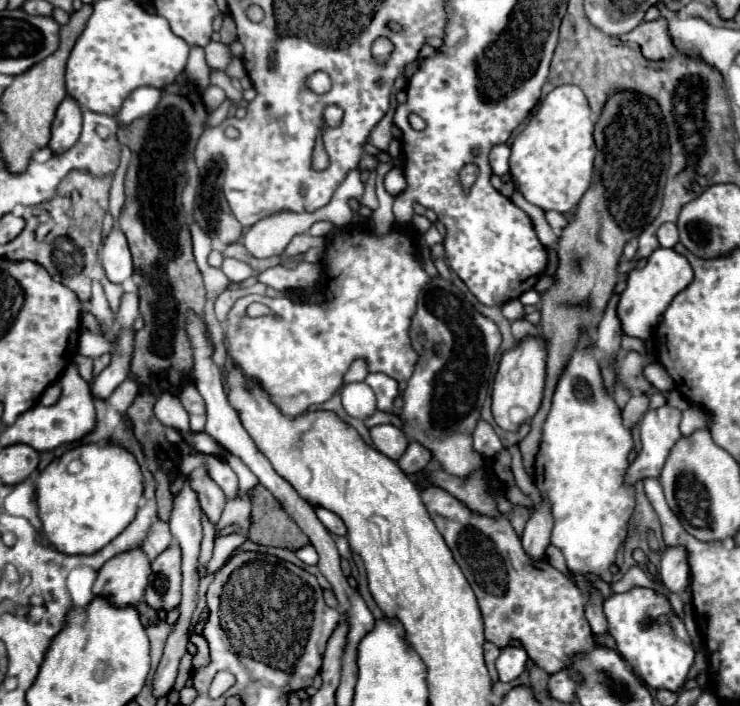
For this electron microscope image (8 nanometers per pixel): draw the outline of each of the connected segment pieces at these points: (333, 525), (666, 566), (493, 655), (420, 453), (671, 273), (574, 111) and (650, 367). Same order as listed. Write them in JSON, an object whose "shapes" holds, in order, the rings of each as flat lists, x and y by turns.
{"shapes":[[[316,507,316,515,318,515,318,519,322,521,322,525,330,533,334,533,334,535,346,535,346,525,344,525,344,521,336,513,332,513,332,511,324,509,324,507]],[[680,547,666,549,660,563,660,579,668,593,684,593,688,589,688,561]],[[486,641,484,643,484,659,486,659,486,667,490,671,490,677,494,681,498,681,498,673,496,673,496,659,498,659,498,655,500,655,500,649,496,645,492,645,490,641]],[[410,441,408,449,406,449,406,453,400,457,398,465,400,465,400,469,402,469,404,473,414,475,414,473,426,469,426,465,430,463,430,459,432,459,430,449,426,449,426,447,424,447,422,443,418,443,418,441]],[[656,249,642,269,632,269,628,273,626,289,620,293,620,301,616,307,618,319,622,323,622,331,630,337,648,339,658,325,660,315,672,303,672,299,684,291,692,283,692,267,686,257,678,255,674,249]],[[560,85,546,95,524,131,512,143,510,175,526,201,544,209,572,211,592,179,596,145,592,139,594,115,580,87]],[[648,363,644,367,644,377,652,383,652,387,656,387,658,391,670,391,674,389,674,381,672,377,668,377,666,369,660,363]]]}

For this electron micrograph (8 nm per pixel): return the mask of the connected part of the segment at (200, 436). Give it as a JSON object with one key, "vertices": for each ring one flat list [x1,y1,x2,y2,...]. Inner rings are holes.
{"vertices":[[188,433,186,441,198,451,198,453,212,453,224,457,224,451,218,447,218,443,208,433]]}

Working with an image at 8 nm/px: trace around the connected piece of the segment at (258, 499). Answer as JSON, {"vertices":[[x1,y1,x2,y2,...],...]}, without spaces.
{"vertices":[[262,485,254,487,254,509,252,509,252,525,248,531,250,541,260,545,274,545,296,551,308,543,308,537,296,525,296,521,278,505,272,493]]}

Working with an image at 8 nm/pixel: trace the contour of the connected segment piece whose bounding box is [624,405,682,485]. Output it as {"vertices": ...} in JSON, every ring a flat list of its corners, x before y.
{"vertices":[[662,405,658,409,646,411,640,423,642,451,624,473,626,485,634,485,638,479,644,477,660,475,660,469,664,467,670,449,680,439,680,431,678,431,680,419,682,419,682,411,670,405]]}

